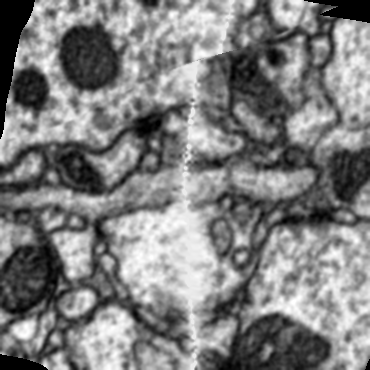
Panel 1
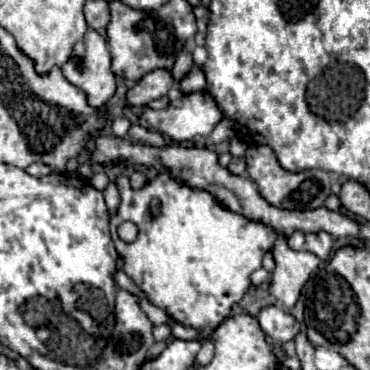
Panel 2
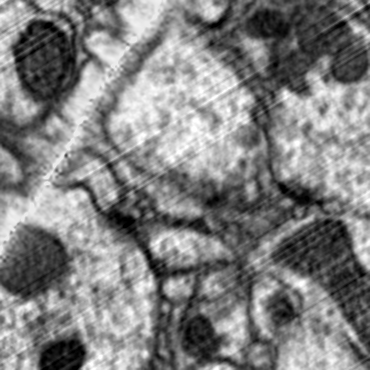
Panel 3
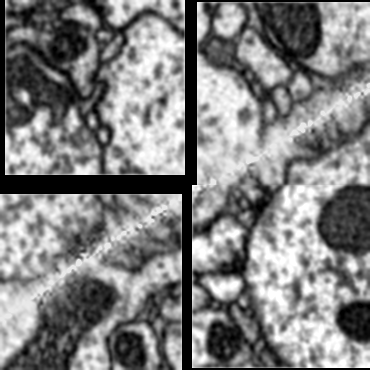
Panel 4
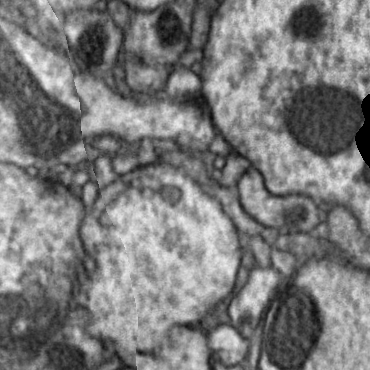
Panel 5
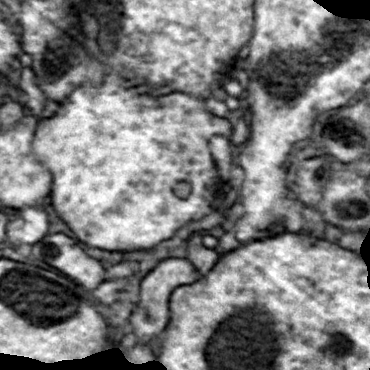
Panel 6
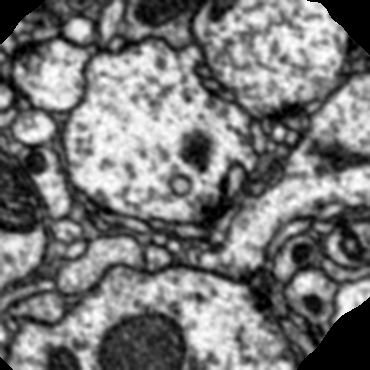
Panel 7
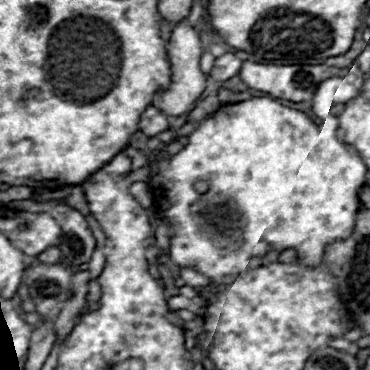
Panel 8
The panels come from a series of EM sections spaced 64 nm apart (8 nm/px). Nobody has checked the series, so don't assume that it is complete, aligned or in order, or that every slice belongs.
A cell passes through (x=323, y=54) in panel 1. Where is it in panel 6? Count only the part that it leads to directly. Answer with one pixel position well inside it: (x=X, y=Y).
(x=367, y=165)

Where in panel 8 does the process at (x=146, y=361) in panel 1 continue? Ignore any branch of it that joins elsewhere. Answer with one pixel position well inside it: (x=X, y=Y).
(x=271, y=200)

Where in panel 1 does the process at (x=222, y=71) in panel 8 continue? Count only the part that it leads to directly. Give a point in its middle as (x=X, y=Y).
(x=50, y=219)

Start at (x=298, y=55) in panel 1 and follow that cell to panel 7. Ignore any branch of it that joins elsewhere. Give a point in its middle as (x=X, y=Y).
(x=310, y=292)

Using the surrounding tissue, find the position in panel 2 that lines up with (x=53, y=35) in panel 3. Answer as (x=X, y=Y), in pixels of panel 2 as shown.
(x=325, y=331)

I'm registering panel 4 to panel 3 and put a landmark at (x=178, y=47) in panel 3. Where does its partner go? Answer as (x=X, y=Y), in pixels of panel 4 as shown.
(x=161, y=41)

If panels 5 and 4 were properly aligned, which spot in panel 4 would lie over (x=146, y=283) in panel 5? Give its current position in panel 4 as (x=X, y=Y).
(x=154, y=87)

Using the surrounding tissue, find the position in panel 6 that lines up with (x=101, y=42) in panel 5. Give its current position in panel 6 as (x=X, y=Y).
(x=342, y=139)

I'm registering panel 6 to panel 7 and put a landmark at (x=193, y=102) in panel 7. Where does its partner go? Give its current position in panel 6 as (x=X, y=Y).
(x=145, y=112)

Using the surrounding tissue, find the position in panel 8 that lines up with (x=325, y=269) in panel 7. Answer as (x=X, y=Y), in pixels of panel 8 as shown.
(x=48, y=256)

